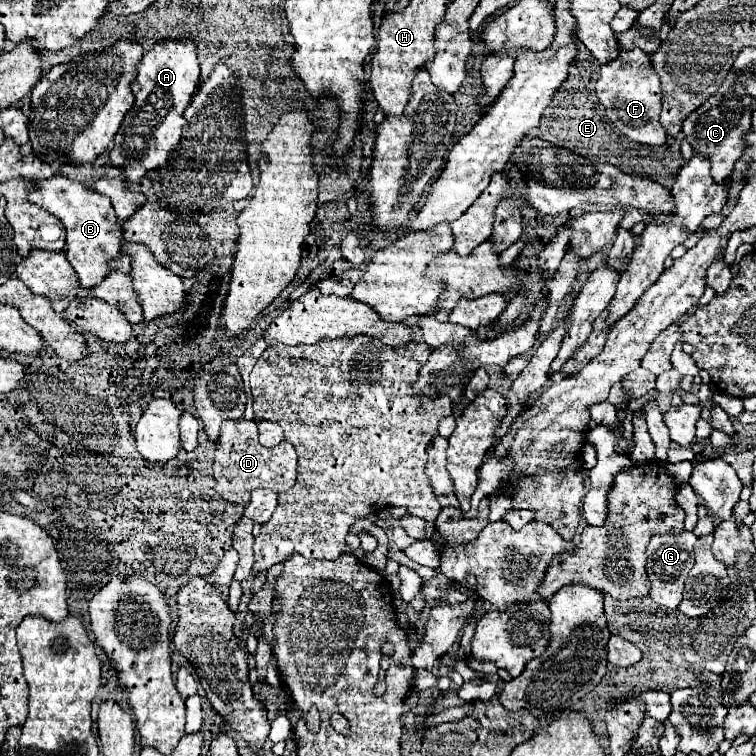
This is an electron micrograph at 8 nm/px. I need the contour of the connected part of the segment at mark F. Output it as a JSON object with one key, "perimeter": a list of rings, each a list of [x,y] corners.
{"perimeter":[[[620,51],[620,55],[600,67],[596,93],[606,107],[610,121],[632,141],[646,145],[662,145],[666,133],[658,121],[660,117],[660,79],[650,63],[650,57],[640,51]]]}

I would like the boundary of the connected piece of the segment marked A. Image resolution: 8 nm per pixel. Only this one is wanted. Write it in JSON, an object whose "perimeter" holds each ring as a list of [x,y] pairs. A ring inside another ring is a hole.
{"perimeter":[[[192,39],[158,41],[140,61],[138,77],[132,83],[136,103],[126,113],[110,149],[110,163],[124,171],[128,183],[140,183],[150,171],[168,163],[172,149],[176,149],[180,141],[180,131],[184,127],[182,115],[196,93],[200,77],[196,45]]]}

